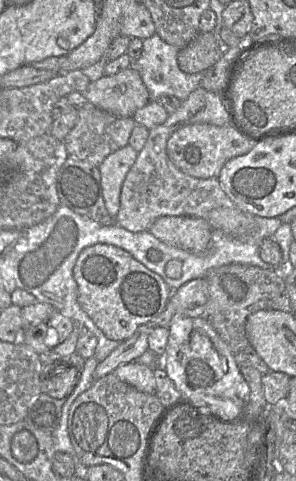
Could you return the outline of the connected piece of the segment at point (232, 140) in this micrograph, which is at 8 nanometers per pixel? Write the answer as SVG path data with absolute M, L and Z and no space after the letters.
M207 123L185 125L172 133L167 142L167 155L182 172L196 178L218 178L230 159L245 155L255 144L242 136L230 124L216 126Z

